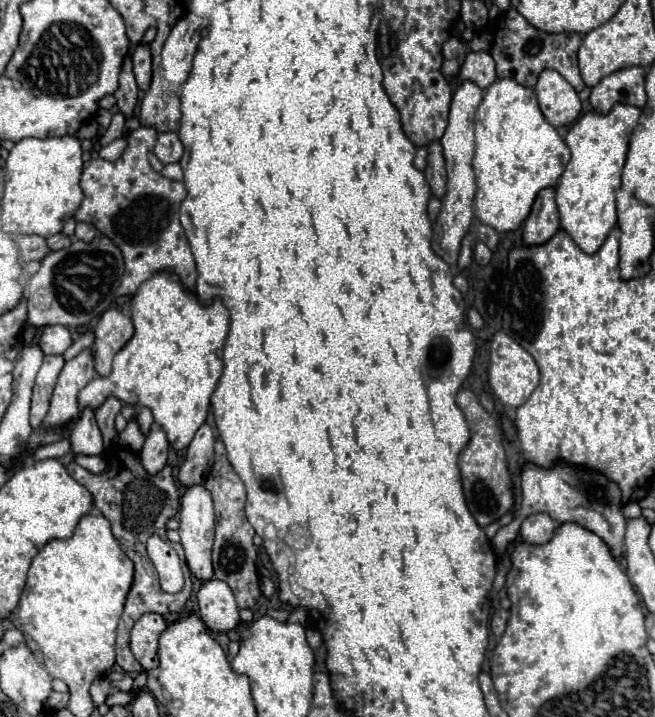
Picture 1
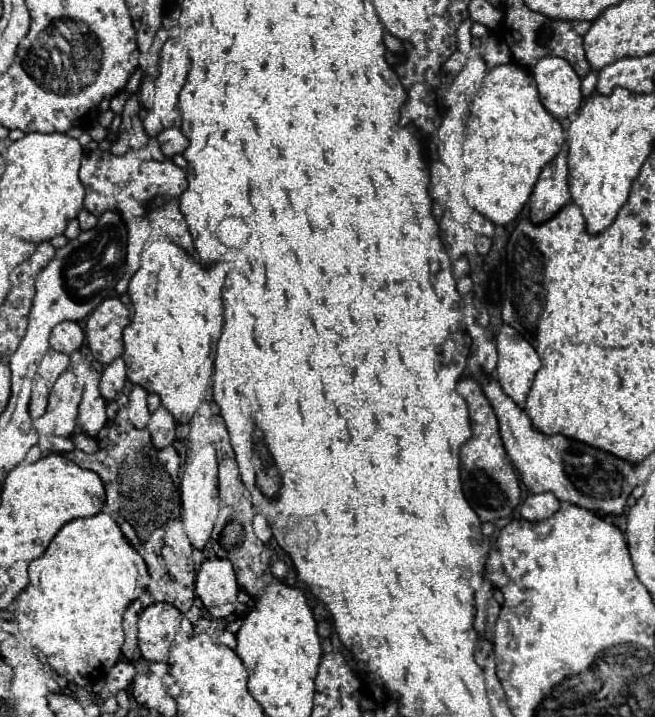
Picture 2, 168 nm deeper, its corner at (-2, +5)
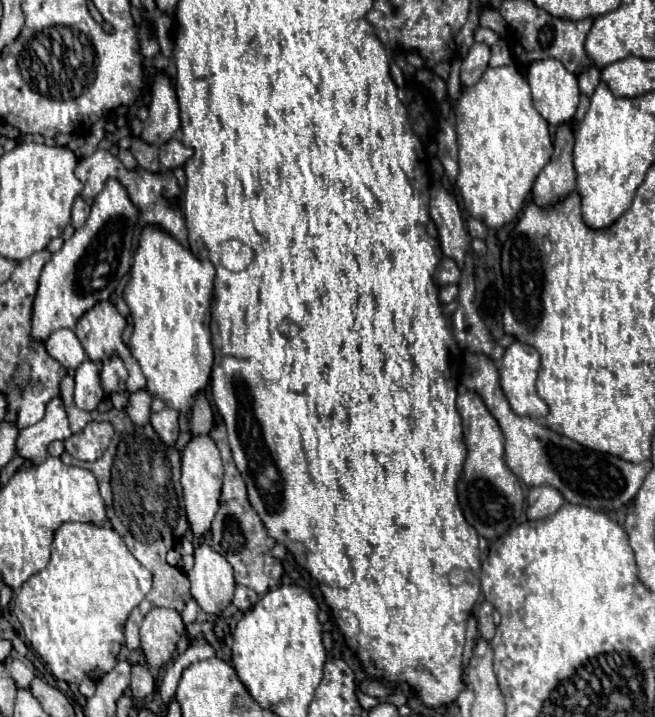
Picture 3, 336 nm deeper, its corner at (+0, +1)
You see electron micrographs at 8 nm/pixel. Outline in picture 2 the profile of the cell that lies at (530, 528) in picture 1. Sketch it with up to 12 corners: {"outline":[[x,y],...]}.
{"outline":[[550,492],[530,494],[520,508],[524,520],[540,522],[558,512]]}

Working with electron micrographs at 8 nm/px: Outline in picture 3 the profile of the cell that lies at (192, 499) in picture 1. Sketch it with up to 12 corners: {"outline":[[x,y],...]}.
{"outline":[[210,436],[182,452],[182,492],[194,538],[220,506],[222,460]]}

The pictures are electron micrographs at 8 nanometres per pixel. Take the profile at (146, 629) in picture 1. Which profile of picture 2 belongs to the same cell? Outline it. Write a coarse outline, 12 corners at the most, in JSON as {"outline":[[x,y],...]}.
{"outline":[[170,602],[150,604],[138,622],[138,646],[160,662],[180,630]]}

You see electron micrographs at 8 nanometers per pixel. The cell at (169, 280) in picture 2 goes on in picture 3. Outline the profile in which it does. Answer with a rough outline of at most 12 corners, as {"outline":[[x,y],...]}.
{"outline":[[146,226],[124,300],[146,390],[192,410],[214,266]]}

